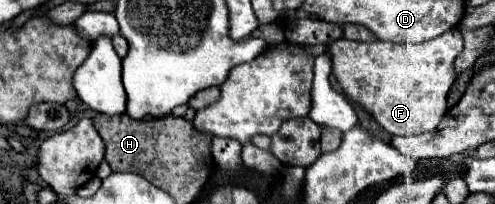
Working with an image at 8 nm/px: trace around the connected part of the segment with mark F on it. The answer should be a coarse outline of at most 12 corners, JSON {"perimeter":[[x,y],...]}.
{"perimeter":[[462,33],[328,43],[342,91],[390,135],[434,131]]}

